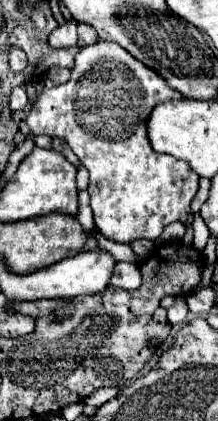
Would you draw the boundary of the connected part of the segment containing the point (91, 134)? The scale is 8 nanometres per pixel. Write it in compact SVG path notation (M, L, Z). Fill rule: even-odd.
M99 40L97 44L79 50L79 54L75 56L75 66L71 70L71 80L63 86L43 90L27 116L27 126L31 134L47 134L51 138L67 140L81 164L89 170L87 190L91 196L95 226L103 236L115 242L155 242L161 236L163 228L175 220L181 220L185 226L191 226L193 218L189 216L189 204L197 192L199 176L189 168L187 162L177 160L169 154L155 154L149 148L145 132L145 120L149 116L149 110L153 110L155 104L171 98L183 96L177 90L171 90L157 72L141 64L137 58L131 58L129 52L125 52L121 46L115 46L115 42Z

